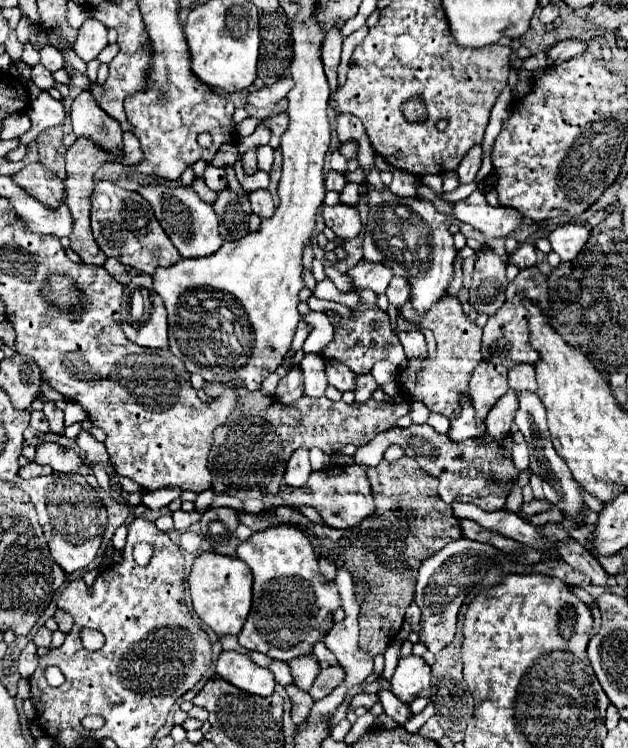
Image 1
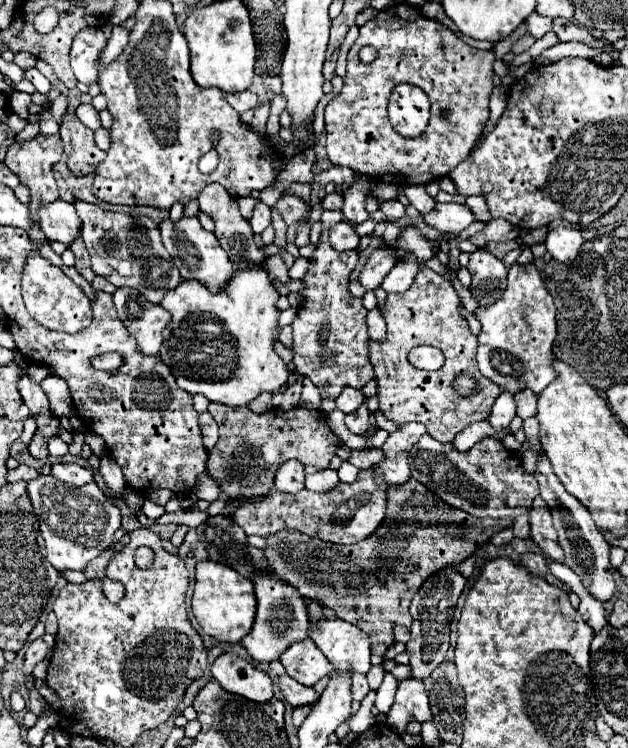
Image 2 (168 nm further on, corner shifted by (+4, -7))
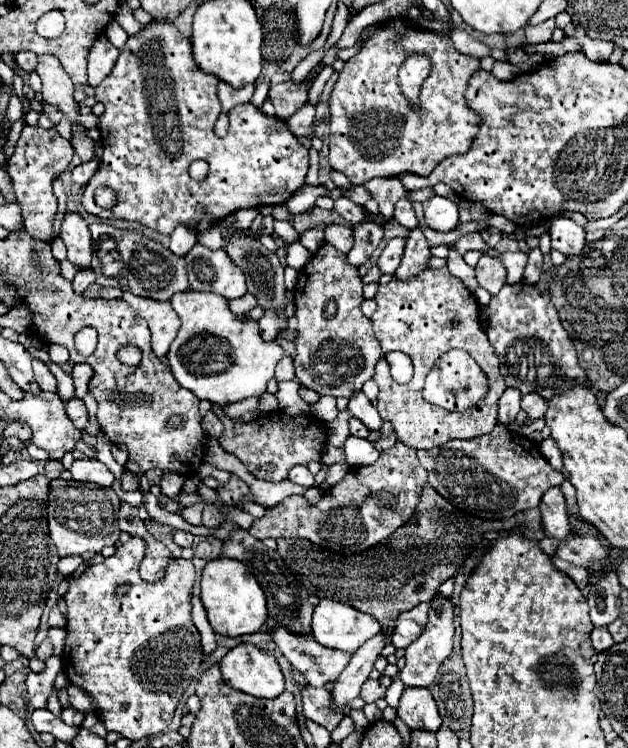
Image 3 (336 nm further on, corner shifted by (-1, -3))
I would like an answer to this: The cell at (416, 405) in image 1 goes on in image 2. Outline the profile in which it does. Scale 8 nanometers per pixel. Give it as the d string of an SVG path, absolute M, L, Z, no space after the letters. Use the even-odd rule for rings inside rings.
M418 422L402 424L396 432L388 436L384 442L384 454L386 460L376 464L376 468L364 470L364 476L352 484L340 482L332 492L328 494L316 494L310 490L302 490L296 496L274 492L268 494L264 500L258 502L246 502L238 506L232 512L232 520L244 528L244 532L258 534L258 536L268 536L284 528L294 528L300 530L308 536L318 536L324 542L334 542L334 544L354 544L364 540L370 532L378 528L378 524L386 516L386 488L390 484L404 484L410 478L410 466L408 466L408 450L412 444L418 442L418 438L426 434L426 426Z

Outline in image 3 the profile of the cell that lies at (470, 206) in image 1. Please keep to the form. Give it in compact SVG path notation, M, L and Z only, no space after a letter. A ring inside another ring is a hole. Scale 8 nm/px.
M433 196L433 198L425 200L423 214L425 214L427 226L437 230L437 232L449 232L459 222L457 204L447 200L447 198L441 198L441 196Z

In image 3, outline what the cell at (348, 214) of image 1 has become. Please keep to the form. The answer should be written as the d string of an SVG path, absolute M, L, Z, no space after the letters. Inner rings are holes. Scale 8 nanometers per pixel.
M331 224L325 230L325 242L335 246L339 252L347 254L353 248L353 228L343 224Z

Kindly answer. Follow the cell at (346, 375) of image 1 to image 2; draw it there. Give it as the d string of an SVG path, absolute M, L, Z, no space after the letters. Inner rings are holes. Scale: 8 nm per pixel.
M344 388L342 394L336 398L336 408L342 410L342 412L354 412L360 404L362 404L364 396L360 390L354 390L354 388Z

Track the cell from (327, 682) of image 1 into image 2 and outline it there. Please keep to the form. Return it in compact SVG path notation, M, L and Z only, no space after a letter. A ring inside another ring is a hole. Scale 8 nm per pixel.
M352 674L352 696L354 700L362 700L366 694L368 694L368 682L366 682L366 676L364 674Z

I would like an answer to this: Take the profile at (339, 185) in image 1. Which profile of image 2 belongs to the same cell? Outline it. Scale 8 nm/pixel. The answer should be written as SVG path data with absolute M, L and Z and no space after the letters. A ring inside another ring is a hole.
M338 192L326 194L322 198L322 208L326 208L326 210L340 210L342 208L342 194L338 194Z

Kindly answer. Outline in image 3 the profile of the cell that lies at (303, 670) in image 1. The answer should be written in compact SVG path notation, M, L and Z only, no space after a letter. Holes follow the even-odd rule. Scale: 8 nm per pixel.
M275 626L271 638L283 656L291 662L291 666L305 674L309 684L315 688L335 682L351 660L349 652L323 648L315 642L313 636L295 636L283 626Z

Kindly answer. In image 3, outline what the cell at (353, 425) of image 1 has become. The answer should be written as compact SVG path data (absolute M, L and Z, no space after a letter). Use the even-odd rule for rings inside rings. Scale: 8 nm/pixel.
M213 406L213 412L221 418L225 432L219 438L219 444L235 454L245 466L247 470L259 478L259 480L269 480L269 482L281 482L287 478L289 470L297 464L307 466L311 460L321 460L321 452L325 448L327 442L327 434L325 428L321 426L321 422L313 420L313 418L291 418L285 416L281 412L273 412L271 416L259 416L257 420L249 422L249 424L241 424L241 422L233 422L223 414L221 406Z

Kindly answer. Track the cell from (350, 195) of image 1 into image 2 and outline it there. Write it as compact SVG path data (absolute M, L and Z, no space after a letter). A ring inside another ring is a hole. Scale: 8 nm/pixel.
M322 212L322 236L318 250L310 258L308 274L304 276L306 288L300 292L304 304L298 310L298 316L292 324L294 328L294 358L292 364L296 372L308 376L318 388L322 398L334 400L344 386L364 388L366 382L374 380L374 366L370 364L368 352L368 310L362 300L354 298L348 292L348 276L359 260L358 253L344 253L332 249L329 243L329 231L334 224L342 220L342 212Z

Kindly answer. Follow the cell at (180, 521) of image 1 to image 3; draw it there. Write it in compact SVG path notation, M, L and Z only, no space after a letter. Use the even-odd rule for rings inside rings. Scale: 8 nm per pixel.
M173 530L171 532L171 538L177 546L185 548L185 546L191 546L193 544L193 534L191 532L185 532L185 530Z

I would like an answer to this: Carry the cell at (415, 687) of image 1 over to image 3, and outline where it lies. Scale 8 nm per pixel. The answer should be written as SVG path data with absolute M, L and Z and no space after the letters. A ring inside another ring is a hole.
M405 688L397 714L411 730L437 732L443 724L437 704L427 688Z

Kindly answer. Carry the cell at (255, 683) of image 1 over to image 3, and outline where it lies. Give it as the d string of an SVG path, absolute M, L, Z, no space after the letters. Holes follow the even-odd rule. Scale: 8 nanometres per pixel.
M239 644L219 662L227 686L257 698L277 698L285 680L277 660L253 644Z

